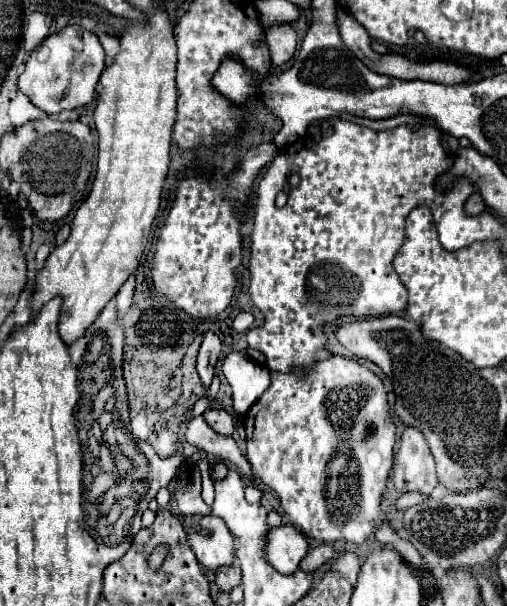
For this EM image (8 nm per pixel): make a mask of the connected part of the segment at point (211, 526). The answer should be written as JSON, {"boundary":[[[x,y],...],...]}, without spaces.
{"boundary":[[[204,515],[194,531],[188,533],[188,543],[206,569],[214,571],[222,565],[234,563],[234,537],[216,515]]]}

